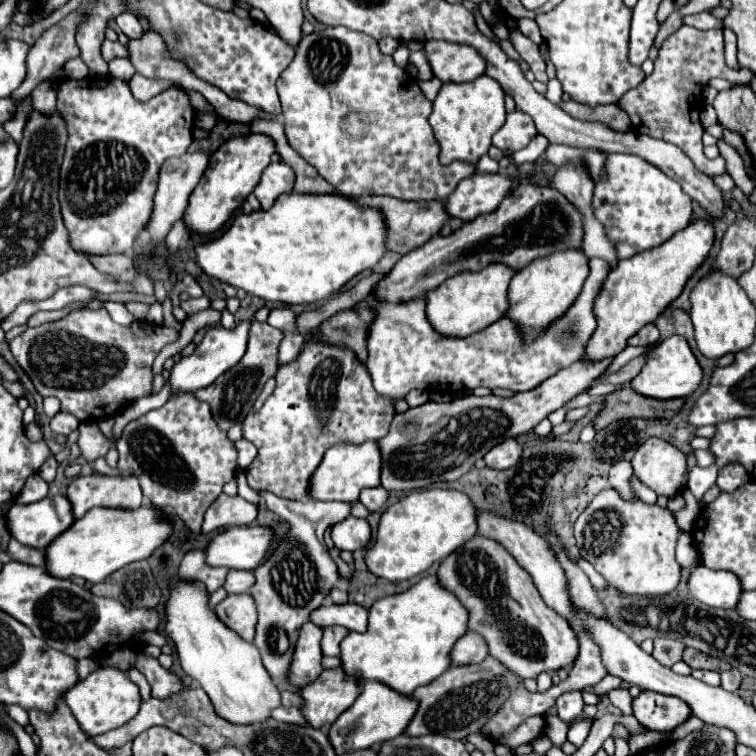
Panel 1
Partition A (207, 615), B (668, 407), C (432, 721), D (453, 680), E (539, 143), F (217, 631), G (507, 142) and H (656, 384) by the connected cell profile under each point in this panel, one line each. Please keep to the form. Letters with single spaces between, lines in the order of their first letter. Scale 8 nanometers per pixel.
A F
B
C D
E
G
H

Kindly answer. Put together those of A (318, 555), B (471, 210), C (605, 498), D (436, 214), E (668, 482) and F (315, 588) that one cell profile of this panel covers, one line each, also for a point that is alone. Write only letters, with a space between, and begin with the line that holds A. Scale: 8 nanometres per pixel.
A F
B
C
D
E

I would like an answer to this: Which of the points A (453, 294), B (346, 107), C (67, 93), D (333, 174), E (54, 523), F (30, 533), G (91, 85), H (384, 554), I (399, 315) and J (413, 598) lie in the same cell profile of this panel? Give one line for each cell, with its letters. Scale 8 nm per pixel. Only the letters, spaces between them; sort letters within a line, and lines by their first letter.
A
B D
C G
E F
H
I
J

